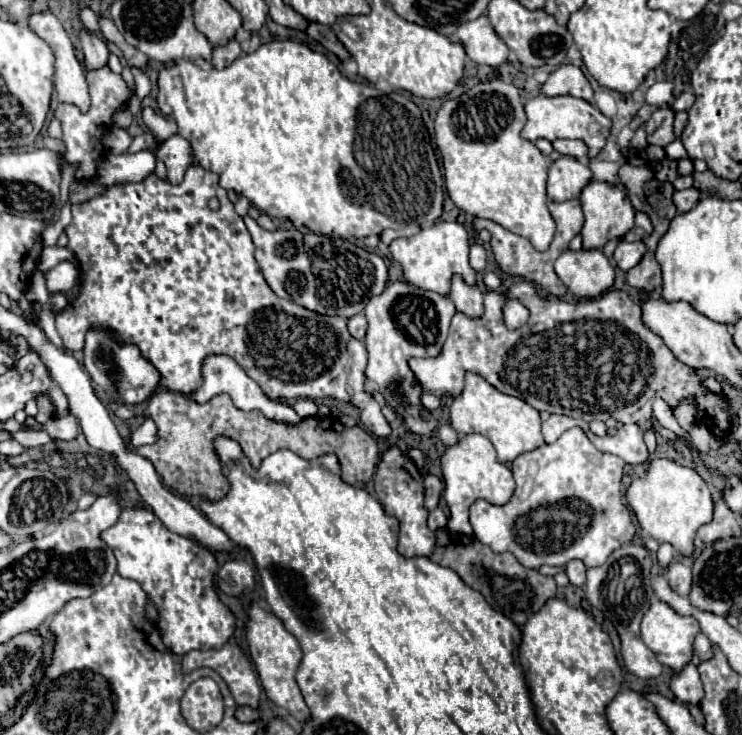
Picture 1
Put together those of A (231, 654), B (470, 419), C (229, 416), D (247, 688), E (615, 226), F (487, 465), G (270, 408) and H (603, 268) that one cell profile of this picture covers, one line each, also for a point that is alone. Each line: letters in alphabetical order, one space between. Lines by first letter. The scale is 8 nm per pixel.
A D
B
C
E
F
G
H

